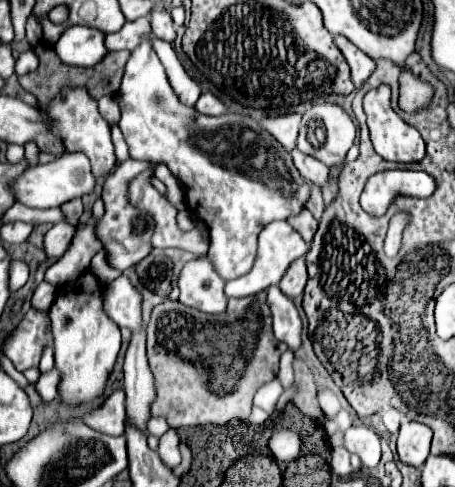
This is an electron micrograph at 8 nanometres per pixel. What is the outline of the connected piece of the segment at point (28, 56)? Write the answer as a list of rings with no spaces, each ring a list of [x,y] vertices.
[[[34,49],[24,51],[16,61],[16,75],[26,75],[36,69],[38,69],[38,55],[34,53]]]

